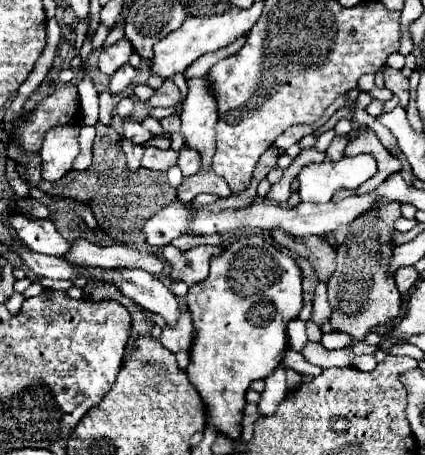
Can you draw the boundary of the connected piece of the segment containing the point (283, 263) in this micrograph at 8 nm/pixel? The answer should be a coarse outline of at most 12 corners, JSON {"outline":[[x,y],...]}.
{"outline":[[262,236],[210,260],[186,296],[188,380],[240,434],[302,310],[302,270]]}

